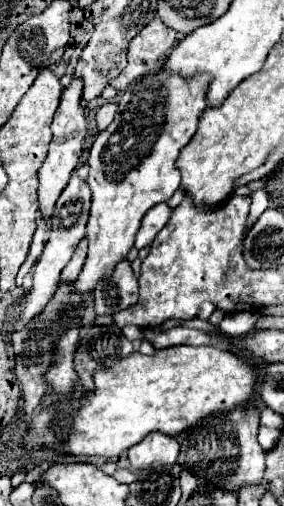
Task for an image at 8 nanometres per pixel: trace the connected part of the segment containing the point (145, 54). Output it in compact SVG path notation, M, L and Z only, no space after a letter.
M154 16L142 28L142 32L132 38L128 48L128 66L110 84L116 90L124 90L138 76L156 70L168 58L174 44L176 44L176 32L172 28L166 28L164 22L158 16Z

